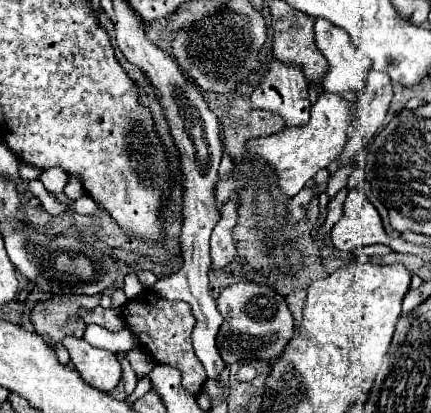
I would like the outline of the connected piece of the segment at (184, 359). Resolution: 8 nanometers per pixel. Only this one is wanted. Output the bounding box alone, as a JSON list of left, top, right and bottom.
[122,289,208,395]

